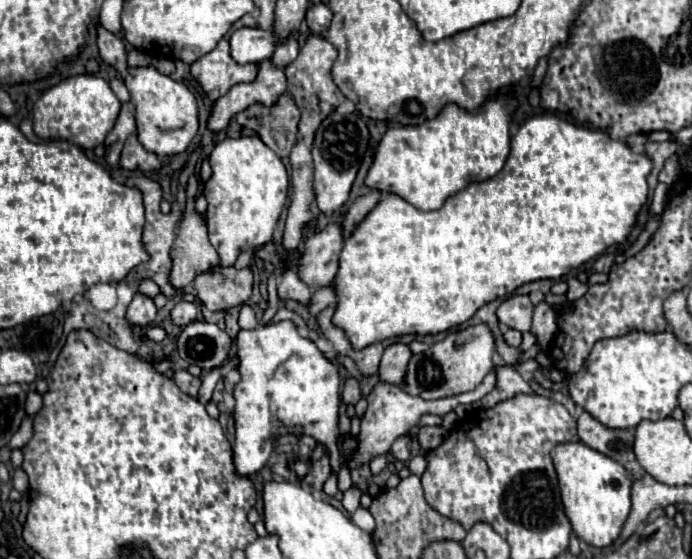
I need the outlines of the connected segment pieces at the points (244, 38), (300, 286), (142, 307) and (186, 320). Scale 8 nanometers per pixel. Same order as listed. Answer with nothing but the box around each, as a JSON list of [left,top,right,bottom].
[[230,28,278,64],[278,270,310,304],[128,292,156,326],[172,300,196,326]]

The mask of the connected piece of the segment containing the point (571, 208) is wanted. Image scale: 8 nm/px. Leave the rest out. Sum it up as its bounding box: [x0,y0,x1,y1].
[332,114,652,348]

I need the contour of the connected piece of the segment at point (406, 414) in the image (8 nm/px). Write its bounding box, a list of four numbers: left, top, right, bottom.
[348,370,496,466]

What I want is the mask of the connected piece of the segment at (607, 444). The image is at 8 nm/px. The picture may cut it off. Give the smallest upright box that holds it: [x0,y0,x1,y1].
[576,412,636,464]

